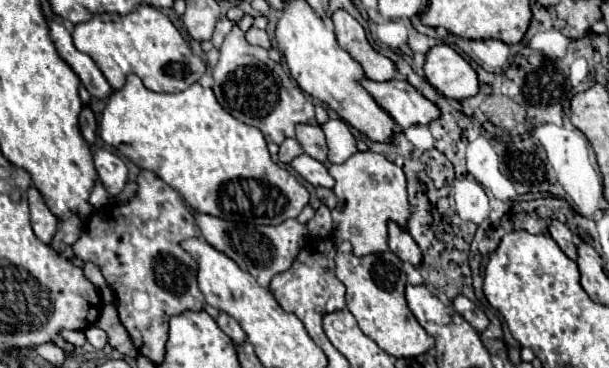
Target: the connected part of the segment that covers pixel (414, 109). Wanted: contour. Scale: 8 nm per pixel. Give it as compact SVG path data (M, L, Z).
M361 79L359 83L401 129L407 129L411 125L427 125L439 115L439 109L407 81L391 79L377 83L371 79Z

